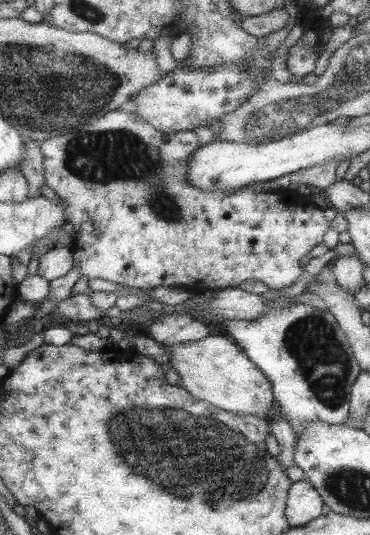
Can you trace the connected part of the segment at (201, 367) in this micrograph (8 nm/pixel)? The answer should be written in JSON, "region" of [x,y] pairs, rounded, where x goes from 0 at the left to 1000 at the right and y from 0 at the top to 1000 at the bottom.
{"region":[[[568,626],[538,637],[468,643],[459,652],[459,686],[486,703],[486,720],[532,746],[559,748],[578,759],[608,768],[641,770],[657,776],[689,774],[719,781],[741,750],[738,723],[730,710],[697,692],[678,675],[668,673],[665,660],[627,632],[603,626]]]}

